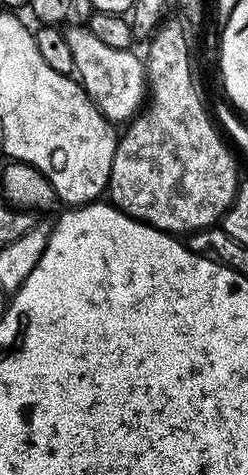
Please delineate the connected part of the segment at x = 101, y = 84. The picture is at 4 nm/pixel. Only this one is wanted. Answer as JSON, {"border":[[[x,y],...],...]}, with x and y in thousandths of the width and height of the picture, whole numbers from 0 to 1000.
{"border":[[[327,55],[327,59],[266,57],[258,69],[274,95],[286,97],[286,116],[302,122],[294,149],[306,166],[327,183],[343,187],[343,196],[391,217],[391,229],[460,263],[488,265],[532,255],[536,246],[569,234],[593,208],[593,162],[581,124],[565,116],[552,120],[548,107],[516,101],[464,105],[464,97],[431,97],[415,88],[399,88],[399,80],[383,80],[383,72],[367,72],[355,55]]]}

